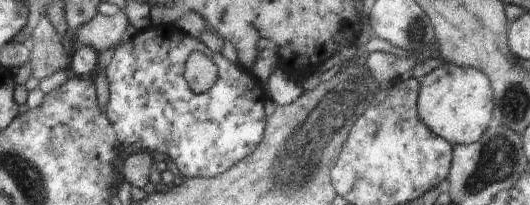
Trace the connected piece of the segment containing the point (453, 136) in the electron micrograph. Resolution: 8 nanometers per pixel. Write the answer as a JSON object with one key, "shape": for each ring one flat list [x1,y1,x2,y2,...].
{"shape":[[452,62,431,70,420,80,422,100,417,100,422,120,438,132,438,136,452,144,469,145,476,143,485,134,495,102,492,102,492,88,488,77,481,70,456,65]]}

